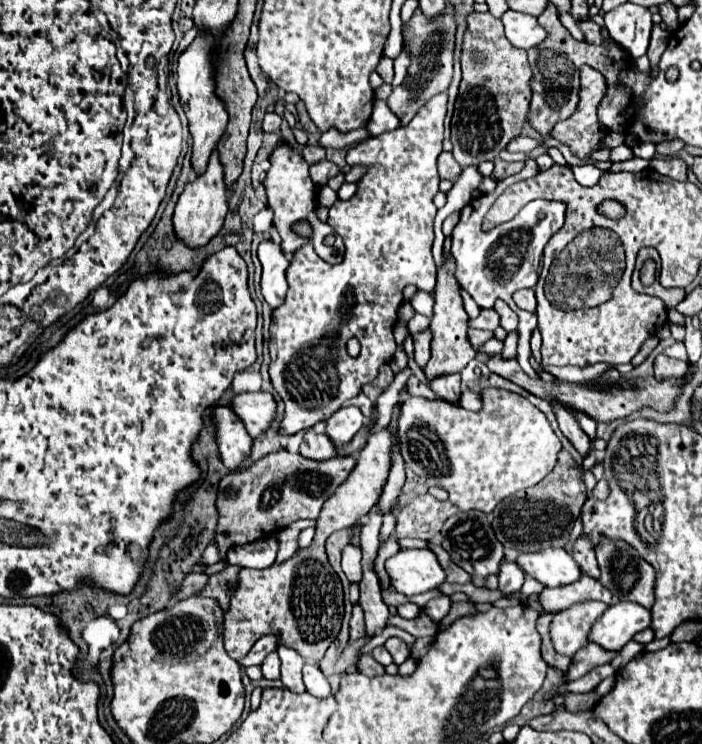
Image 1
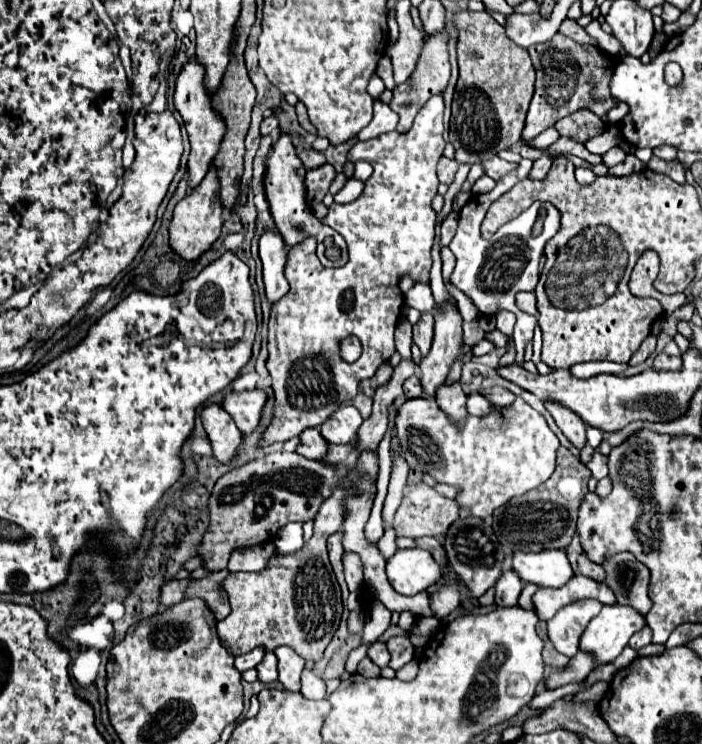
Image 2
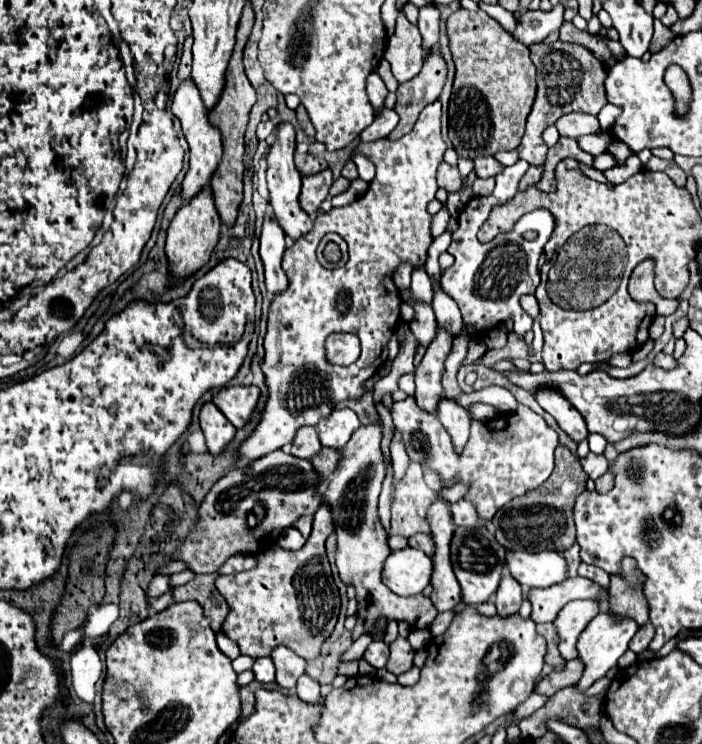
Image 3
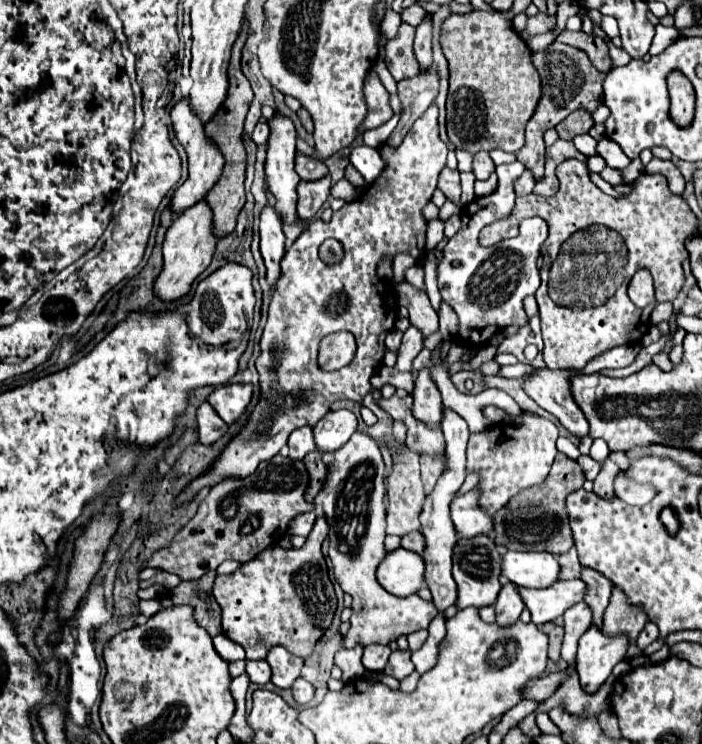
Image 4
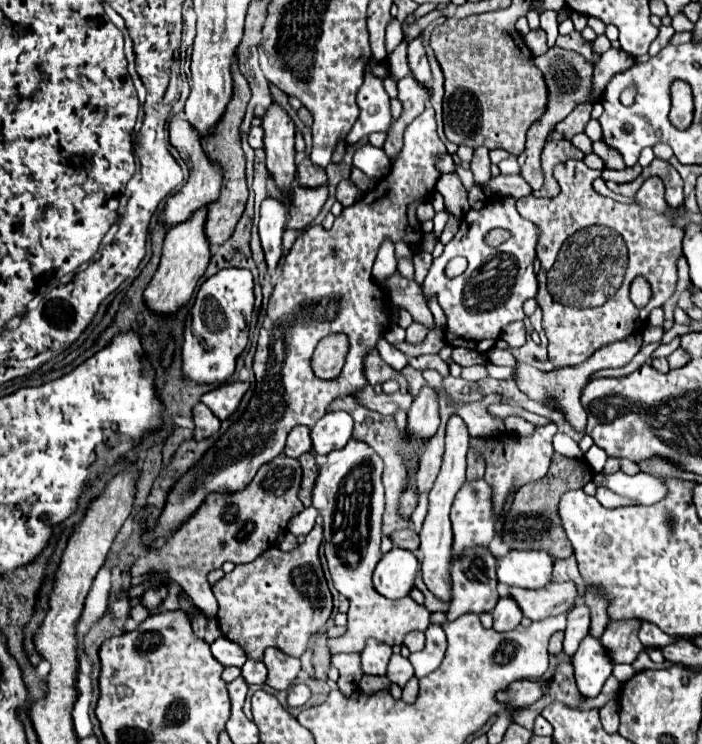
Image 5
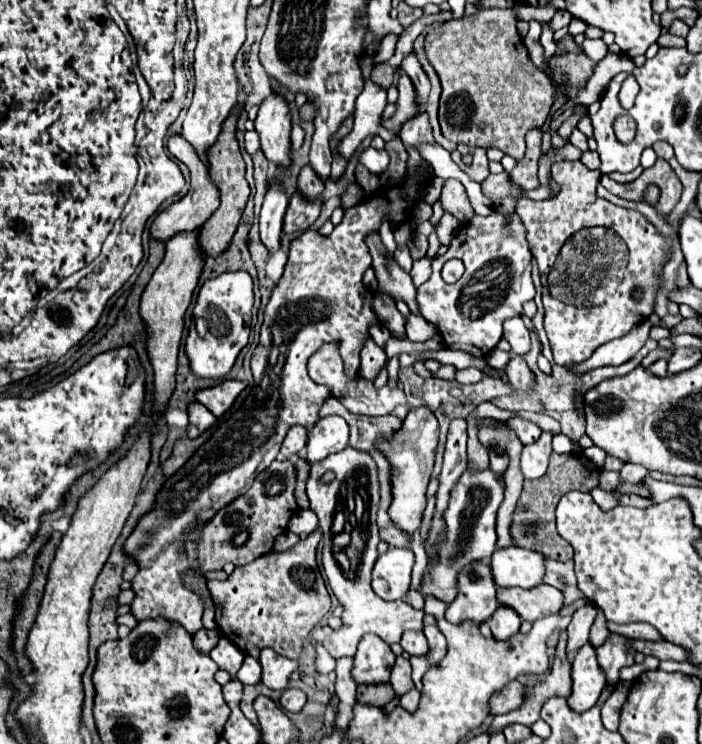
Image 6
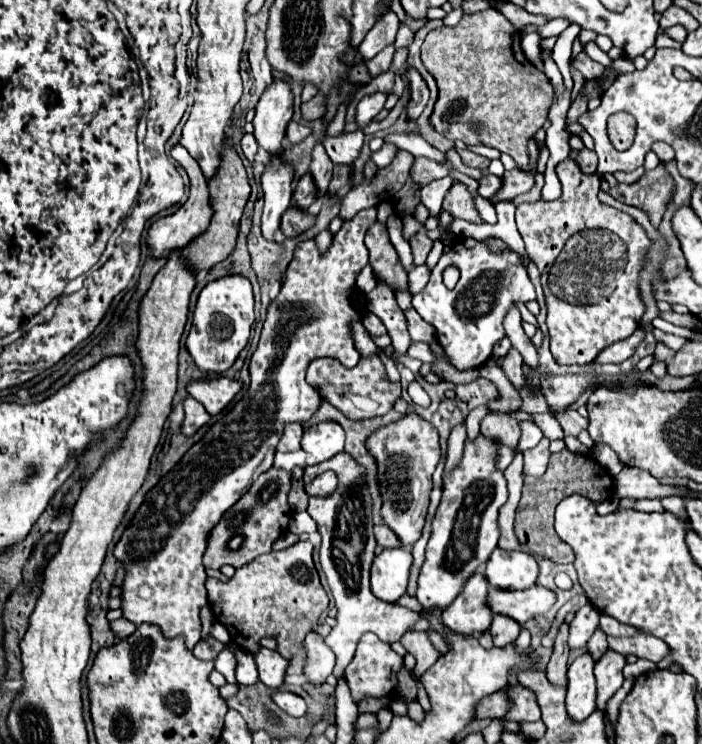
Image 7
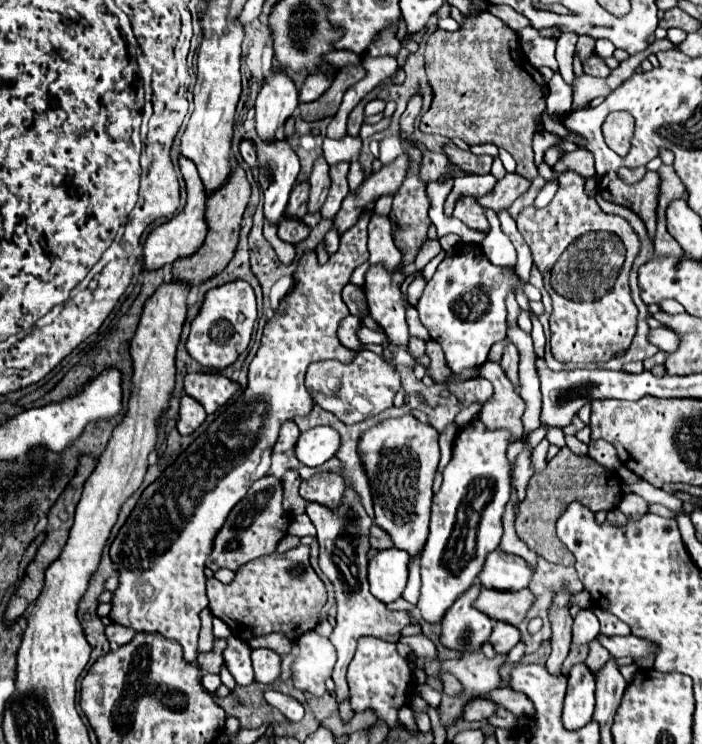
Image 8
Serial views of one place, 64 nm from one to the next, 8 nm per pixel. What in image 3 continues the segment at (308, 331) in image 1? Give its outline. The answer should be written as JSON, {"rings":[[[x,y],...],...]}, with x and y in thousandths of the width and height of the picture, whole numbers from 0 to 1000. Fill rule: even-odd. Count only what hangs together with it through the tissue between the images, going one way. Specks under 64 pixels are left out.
{"rings":[[[627,134],[613,137],[607,142],[587,177],[567,185],[541,185],[533,191],[513,191],[504,204],[519,207],[524,215],[536,223],[536,237],[524,247],[521,261],[496,277],[473,280],[467,288],[450,290],[447,309],[430,317],[419,325],[405,341],[402,360],[410,371],[410,390],[390,398],[385,422],[382,422],[382,446],[376,454],[379,481],[373,487],[373,497],[379,505],[379,516],[385,524],[385,535],[379,543],[379,551],[373,556],[373,565],[362,583],[342,599],[342,616],[348,618],[368,618],[373,610],[382,610],[387,605],[402,602],[405,597],[416,594],[422,581],[430,573],[450,573],[456,565],[470,559],[473,548],[487,538],[504,538],[519,530],[519,513],[536,503],[536,497],[553,484],[553,460],[570,433],[570,411],[573,401],[561,382],[561,366],[573,355],[587,355],[590,360],[604,360],[610,349],[610,333],[615,328],[615,290],[610,288],[607,277],[621,263],[624,247],[621,247],[621,226],[630,218],[632,202],[638,199],[630,188],[627,177],[627,156],[630,156],[630,140]],[[464,312],[484,315],[496,328],[496,352],[487,360],[464,363],[450,349],[450,331],[456,320]],[[476,446],[504,446],[516,460],[516,476],[513,481],[499,492],[481,492],[464,484],[464,454]]]}

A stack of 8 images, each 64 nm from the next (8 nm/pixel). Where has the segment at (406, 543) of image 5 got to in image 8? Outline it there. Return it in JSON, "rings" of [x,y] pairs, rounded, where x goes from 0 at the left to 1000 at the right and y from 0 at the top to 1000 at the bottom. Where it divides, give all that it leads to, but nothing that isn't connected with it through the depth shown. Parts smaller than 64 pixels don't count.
{"rings":[[[533,704],[527,710],[527,731],[530,731],[530,737],[538,737],[538,739],[556,737],[558,734],[558,723],[553,720],[553,715],[547,715],[541,707]]]}

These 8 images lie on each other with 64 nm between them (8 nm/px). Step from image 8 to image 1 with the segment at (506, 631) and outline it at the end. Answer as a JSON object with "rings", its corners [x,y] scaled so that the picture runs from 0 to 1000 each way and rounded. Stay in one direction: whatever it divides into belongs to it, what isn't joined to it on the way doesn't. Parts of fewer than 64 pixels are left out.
{"rings":[[[718,753],[712,758],[712,769],[709,769],[709,777],[712,777],[712,796],[718,798],[729,798],[729,796],[738,796],[746,785],[746,769],[744,763],[738,761],[735,753]]]}

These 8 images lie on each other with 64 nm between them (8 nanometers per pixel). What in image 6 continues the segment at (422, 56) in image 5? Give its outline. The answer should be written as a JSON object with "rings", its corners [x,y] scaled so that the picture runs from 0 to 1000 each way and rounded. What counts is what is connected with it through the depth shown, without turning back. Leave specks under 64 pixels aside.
{"rings":[[[584,70],[584,73],[573,81],[573,94],[575,94],[575,97],[584,102],[584,108],[593,113],[590,118],[595,118],[595,129],[598,129],[595,137],[601,140],[601,145],[598,145],[598,151],[601,151],[601,148],[604,148],[604,140],[607,140],[607,134],[610,134],[613,108],[610,108],[610,99],[604,97],[604,91],[601,91],[593,70]]]}

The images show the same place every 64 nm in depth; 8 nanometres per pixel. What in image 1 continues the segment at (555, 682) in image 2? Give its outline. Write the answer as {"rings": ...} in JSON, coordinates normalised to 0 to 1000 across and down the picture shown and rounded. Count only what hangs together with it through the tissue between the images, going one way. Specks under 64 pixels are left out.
{"rings":[[[840,863],[835,871],[829,871],[829,876],[823,876],[823,882],[815,884],[812,901],[809,901],[809,914],[821,914],[829,911],[832,906],[838,906],[843,898],[858,895],[858,892],[869,892],[872,884],[877,884],[883,876],[869,876],[846,863]]]}

